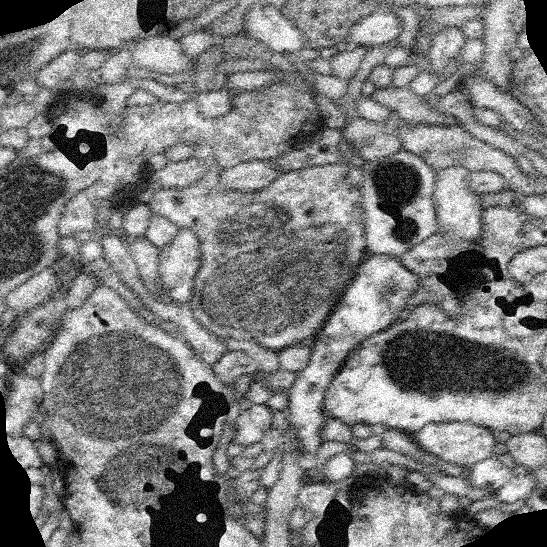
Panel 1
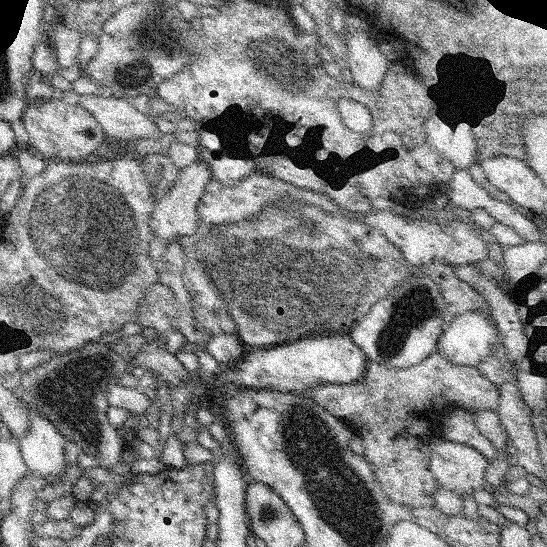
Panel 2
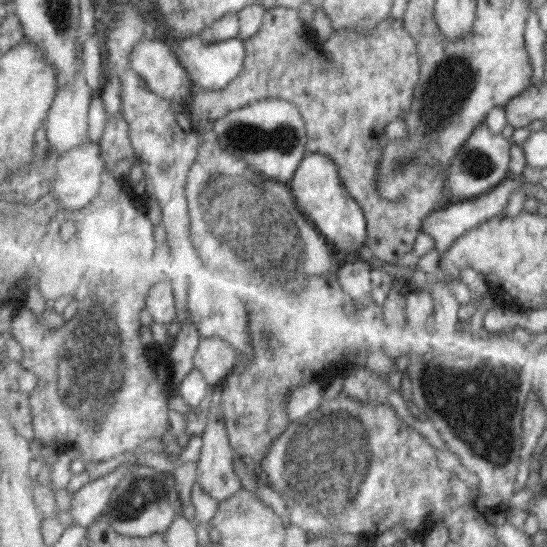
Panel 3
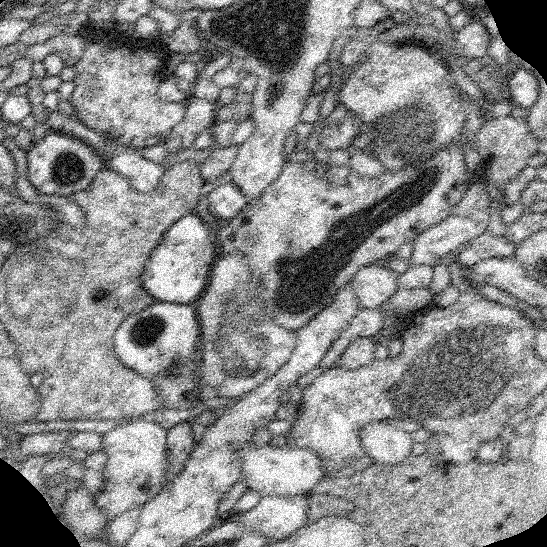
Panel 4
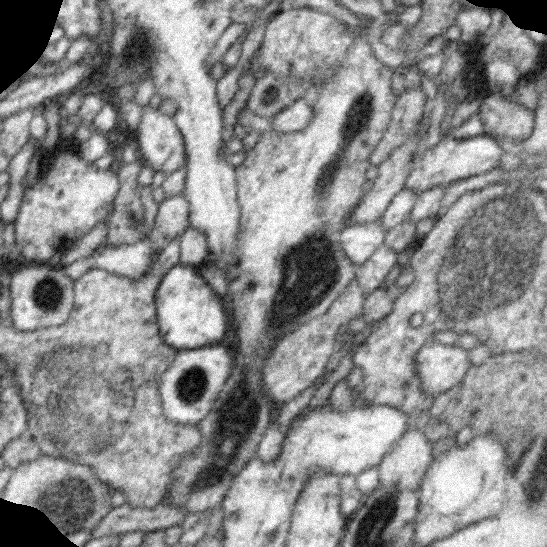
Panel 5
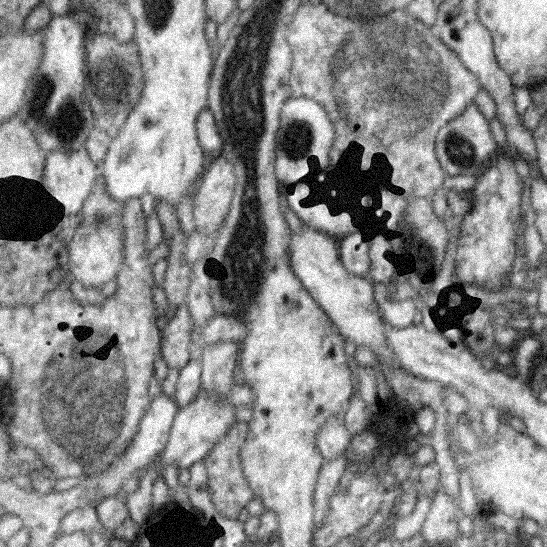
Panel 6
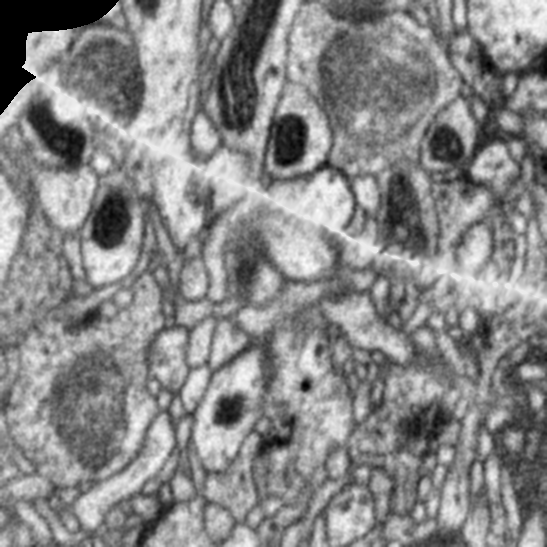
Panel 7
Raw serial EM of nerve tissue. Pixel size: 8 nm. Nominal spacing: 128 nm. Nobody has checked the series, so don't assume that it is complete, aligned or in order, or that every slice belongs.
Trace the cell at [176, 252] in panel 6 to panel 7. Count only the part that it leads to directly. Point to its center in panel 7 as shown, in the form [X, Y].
[194, 280]

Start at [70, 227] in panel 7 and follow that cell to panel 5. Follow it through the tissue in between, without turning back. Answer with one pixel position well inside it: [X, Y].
[404, 464]

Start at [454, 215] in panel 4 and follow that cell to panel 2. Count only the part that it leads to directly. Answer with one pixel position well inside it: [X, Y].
[120, 122]

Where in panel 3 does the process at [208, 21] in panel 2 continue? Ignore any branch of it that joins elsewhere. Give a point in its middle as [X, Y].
[100, 387]

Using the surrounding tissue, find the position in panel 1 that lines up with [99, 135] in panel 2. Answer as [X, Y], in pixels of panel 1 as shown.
[54, 310]

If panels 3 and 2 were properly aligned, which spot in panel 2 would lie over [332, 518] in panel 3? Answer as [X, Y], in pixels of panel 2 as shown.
[34, 208]

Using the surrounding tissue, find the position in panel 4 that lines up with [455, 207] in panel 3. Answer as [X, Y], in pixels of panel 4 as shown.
[113, 155]

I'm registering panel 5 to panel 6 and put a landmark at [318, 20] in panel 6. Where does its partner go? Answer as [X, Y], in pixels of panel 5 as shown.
[123, 482]

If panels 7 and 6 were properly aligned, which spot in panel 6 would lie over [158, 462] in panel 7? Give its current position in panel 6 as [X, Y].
[151, 459]

